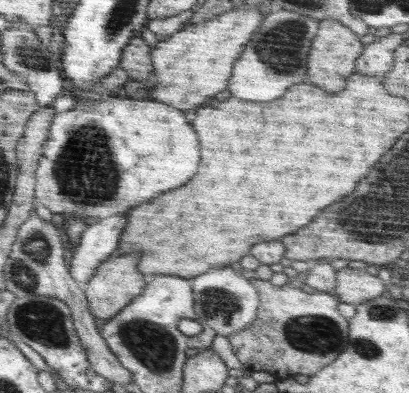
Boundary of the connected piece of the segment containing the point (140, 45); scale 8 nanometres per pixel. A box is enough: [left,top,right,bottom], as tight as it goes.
[119,34,154,82]

